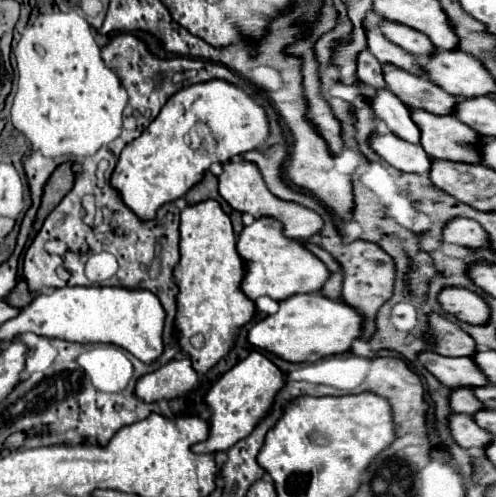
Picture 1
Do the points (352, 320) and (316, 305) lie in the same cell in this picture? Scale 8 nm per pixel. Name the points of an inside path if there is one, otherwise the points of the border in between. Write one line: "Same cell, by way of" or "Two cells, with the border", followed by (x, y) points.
Same cell, by way of (332, 314)

